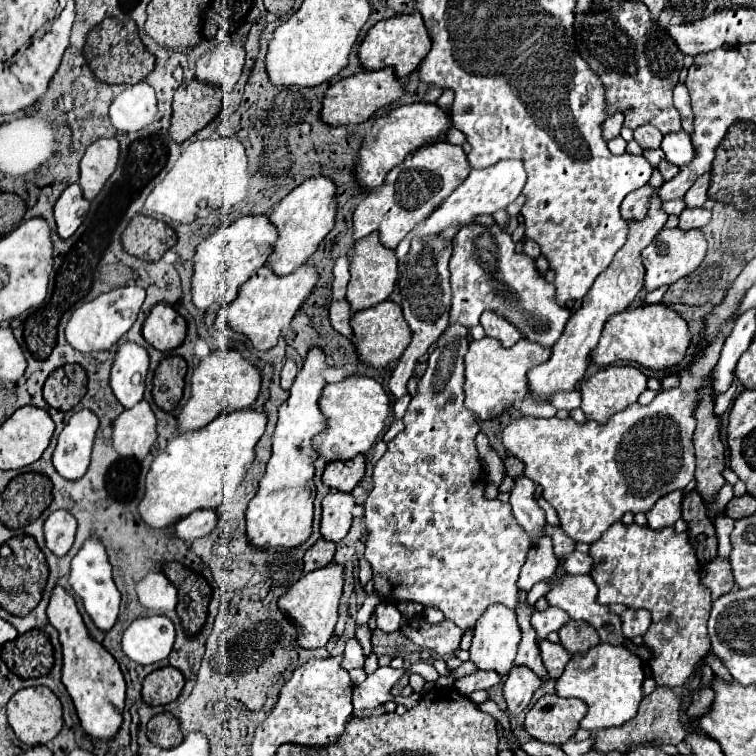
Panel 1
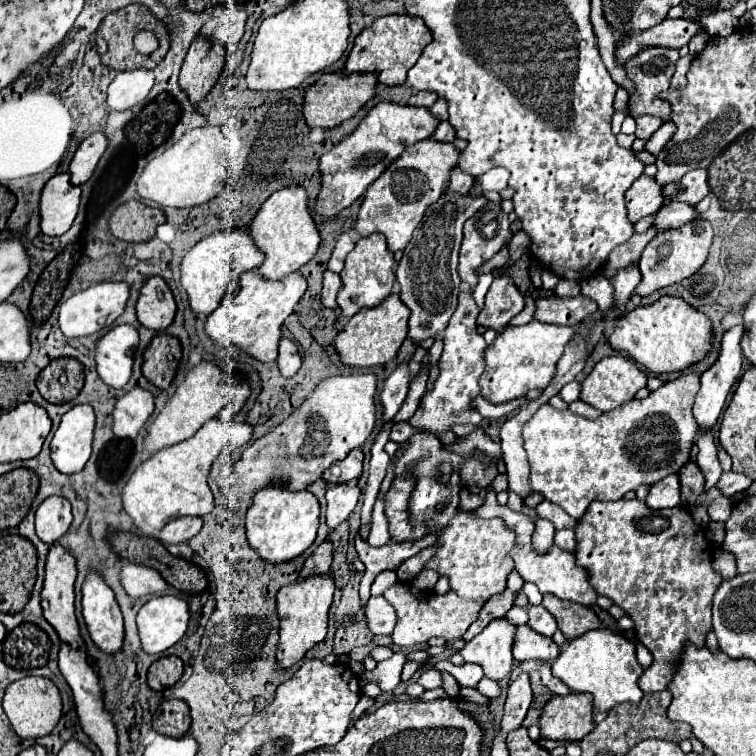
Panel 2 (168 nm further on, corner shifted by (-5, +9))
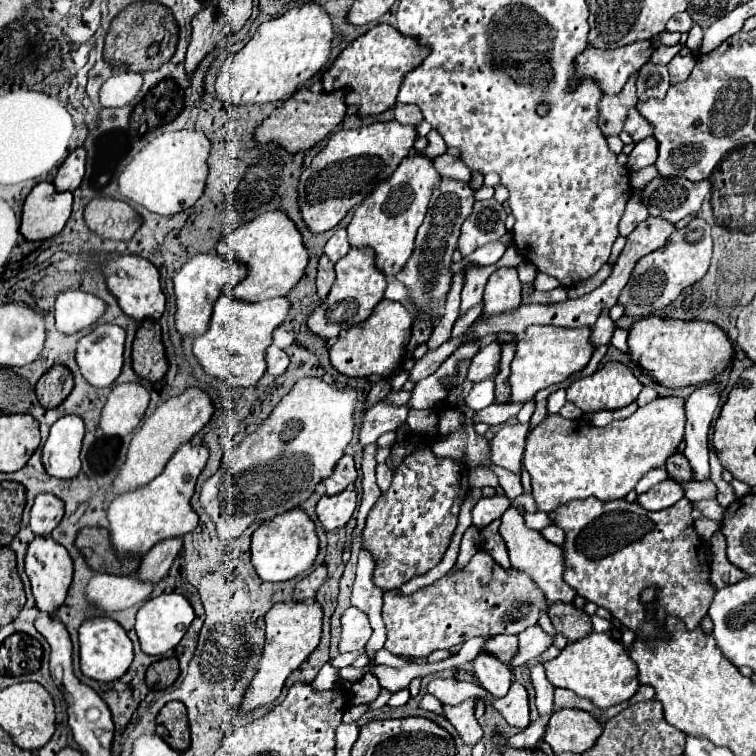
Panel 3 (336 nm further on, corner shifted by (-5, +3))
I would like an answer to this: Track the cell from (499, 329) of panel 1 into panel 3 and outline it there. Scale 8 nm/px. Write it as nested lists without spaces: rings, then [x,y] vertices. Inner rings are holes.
[[[499,268],[489,276],[483,294],[483,314],[493,316],[521,306],[521,282],[517,268]]]

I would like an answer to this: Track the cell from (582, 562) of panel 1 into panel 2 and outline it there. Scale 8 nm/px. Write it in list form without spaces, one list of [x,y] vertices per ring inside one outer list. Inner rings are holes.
[[[569,528],[557,530],[557,532],[555,532],[555,544],[557,544],[559,548],[563,548],[563,550],[575,552],[575,534],[573,534],[573,530],[569,530]]]

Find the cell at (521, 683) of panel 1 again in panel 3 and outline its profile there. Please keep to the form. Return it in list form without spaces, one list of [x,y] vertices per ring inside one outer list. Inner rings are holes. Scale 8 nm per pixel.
[[[513,682],[507,696],[503,698],[493,698],[491,704],[493,708],[497,708],[503,718],[515,726],[515,728],[527,728],[529,724],[529,696],[527,696],[527,690],[523,684],[519,682]]]

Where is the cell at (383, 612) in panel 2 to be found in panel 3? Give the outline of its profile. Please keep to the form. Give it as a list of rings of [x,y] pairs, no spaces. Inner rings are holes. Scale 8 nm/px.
[[[351,606],[341,616],[341,642],[339,652],[355,652],[361,650],[367,640],[371,638],[373,628],[369,624],[369,618],[359,608]]]

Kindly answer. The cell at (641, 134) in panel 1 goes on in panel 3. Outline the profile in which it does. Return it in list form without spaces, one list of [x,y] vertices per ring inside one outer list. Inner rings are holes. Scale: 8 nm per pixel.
[[[633,108],[631,114],[627,114],[627,126],[623,130],[633,138],[633,142],[641,142],[653,134],[653,124],[645,122],[645,118]]]

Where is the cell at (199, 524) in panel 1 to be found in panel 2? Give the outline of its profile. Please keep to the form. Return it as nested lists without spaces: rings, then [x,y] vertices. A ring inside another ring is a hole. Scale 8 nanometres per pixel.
[[[183,516],[177,520],[171,520],[161,532],[159,532],[159,540],[163,544],[181,544],[187,542],[189,538],[193,538],[199,530],[201,530],[203,520],[197,516]]]

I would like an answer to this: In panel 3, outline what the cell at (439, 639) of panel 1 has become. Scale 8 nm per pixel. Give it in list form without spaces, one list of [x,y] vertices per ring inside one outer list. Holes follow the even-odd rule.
[[[479,550],[471,562],[455,572],[451,570],[439,582],[417,590],[415,594],[399,594],[399,590],[383,592],[383,622],[387,628],[385,648],[395,656],[427,658],[433,650],[455,648],[473,636],[497,636],[519,634],[527,626],[537,624],[539,612],[547,610],[543,592],[519,570],[487,570],[487,562],[493,562],[491,554]],[[491,582],[491,586],[483,586]]]

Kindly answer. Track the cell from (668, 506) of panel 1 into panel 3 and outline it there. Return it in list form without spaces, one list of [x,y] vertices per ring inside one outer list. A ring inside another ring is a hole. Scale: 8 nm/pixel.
[[[667,478],[659,484],[655,484],[651,490],[647,490],[645,494],[639,494],[637,496],[637,502],[645,508],[645,510],[663,510],[663,508],[669,508],[673,506],[675,502],[679,502],[683,498],[683,488]]]

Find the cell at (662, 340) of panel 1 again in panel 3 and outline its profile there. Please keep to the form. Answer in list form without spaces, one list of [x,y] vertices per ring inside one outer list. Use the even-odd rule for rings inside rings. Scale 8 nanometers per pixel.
[[[647,316],[639,318],[629,330],[631,360],[641,366],[655,382],[667,388],[695,386],[717,378],[733,360],[733,344],[719,326],[711,322],[687,322],[673,318]]]

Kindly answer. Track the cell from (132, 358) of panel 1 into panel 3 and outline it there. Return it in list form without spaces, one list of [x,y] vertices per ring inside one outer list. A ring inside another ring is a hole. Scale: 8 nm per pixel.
[[[97,324],[95,330],[87,336],[83,336],[77,344],[77,364],[81,368],[83,378],[97,388],[111,386],[123,368],[123,352],[125,352],[125,330],[121,326],[113,324]]]

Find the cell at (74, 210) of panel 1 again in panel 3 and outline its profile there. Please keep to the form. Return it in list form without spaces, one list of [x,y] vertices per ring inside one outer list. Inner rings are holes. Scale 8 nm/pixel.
[[[39,182],[25,200],[21,234],[27,240],[57,236],[71,216],[71,204],[71,192],[57,192],[51,182]]]

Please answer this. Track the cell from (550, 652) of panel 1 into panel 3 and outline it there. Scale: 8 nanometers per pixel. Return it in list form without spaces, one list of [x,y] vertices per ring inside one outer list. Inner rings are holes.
[[[499,634],[493,636],[483,650],[495,654],[497,658],[501,658],[503,662],[511,662],[511,658],[515,658],[515,654],[519,652],[519,638],[517,636],[507,636],[507,634]]]

